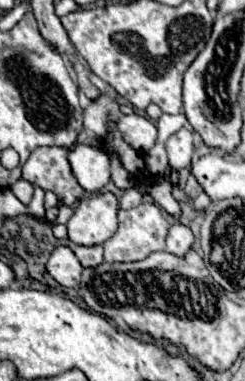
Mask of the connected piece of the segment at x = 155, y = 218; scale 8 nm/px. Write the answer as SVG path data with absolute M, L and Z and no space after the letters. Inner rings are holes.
M143 202L131 210L119 210L119 228L103 244L107 262L137 262L147 258L151 252L165 250L165 236L169 230L169 220L155 202Z

